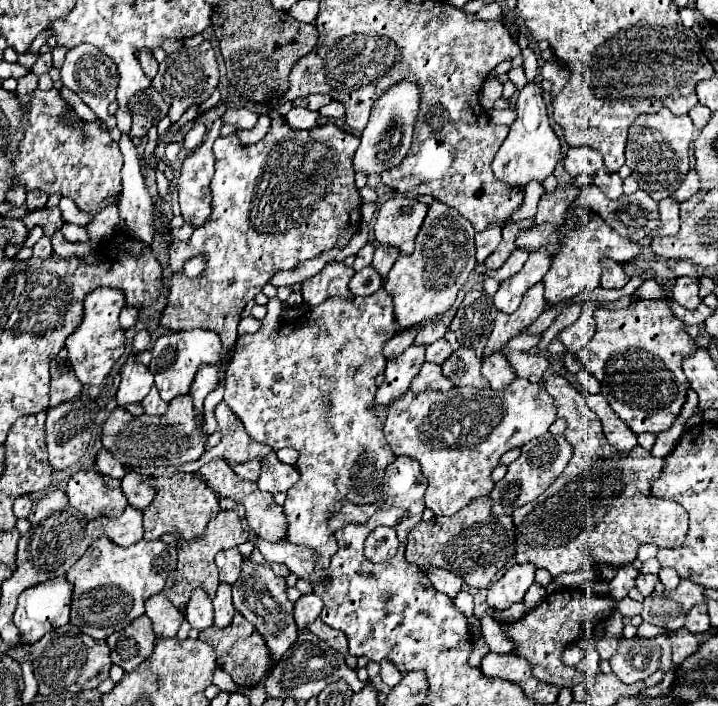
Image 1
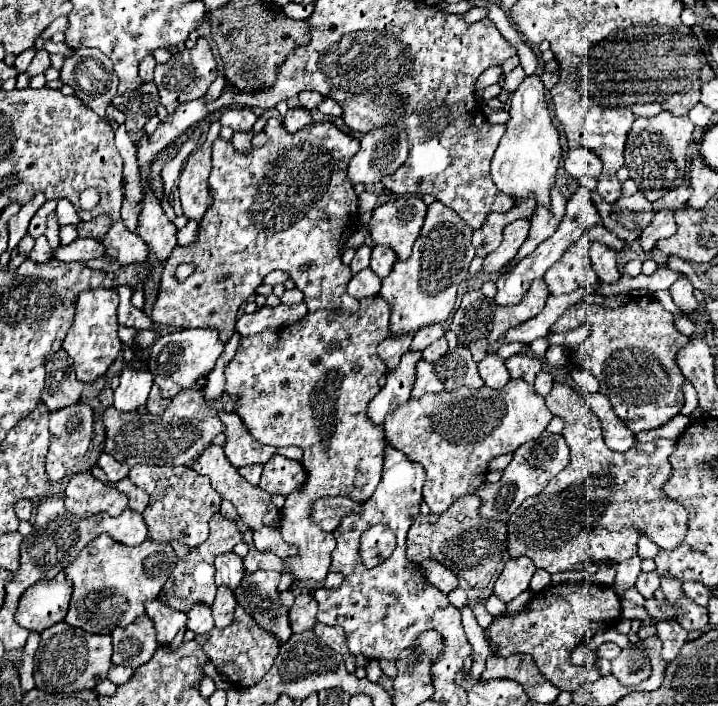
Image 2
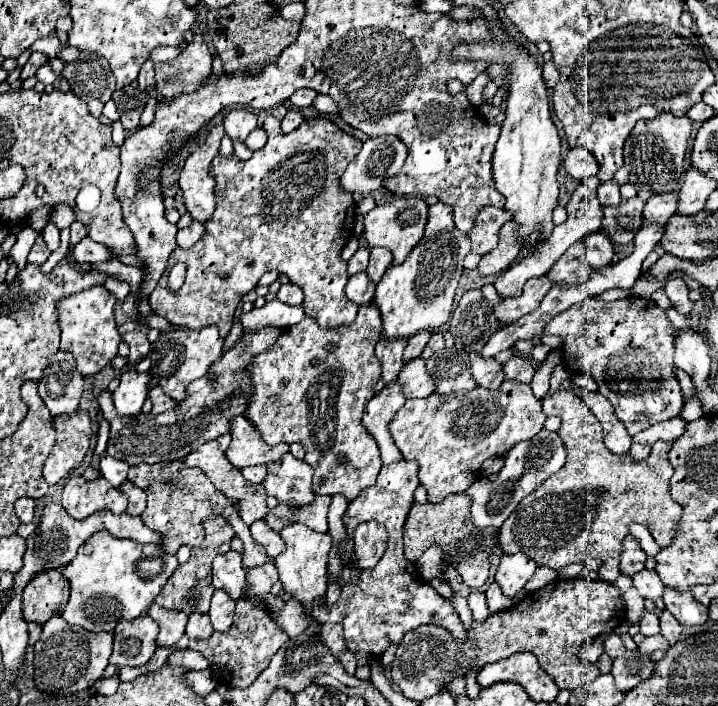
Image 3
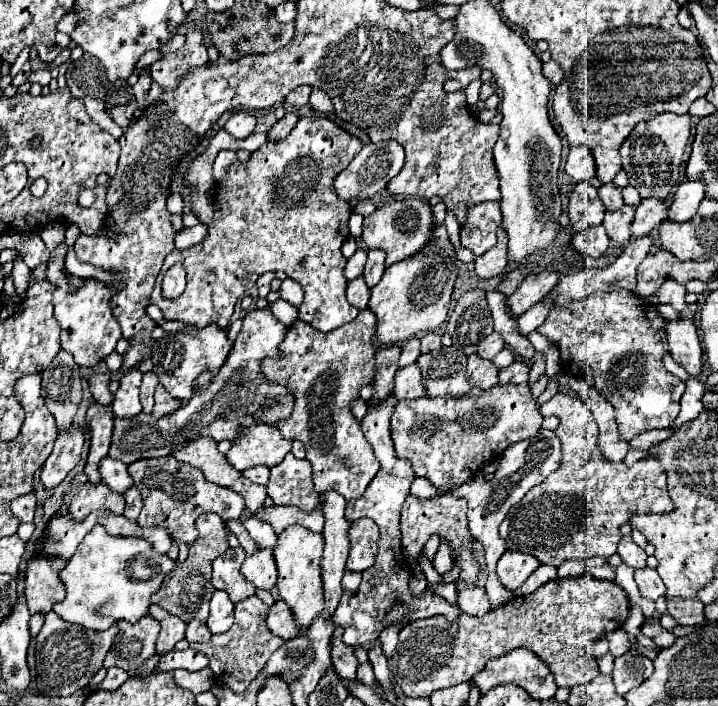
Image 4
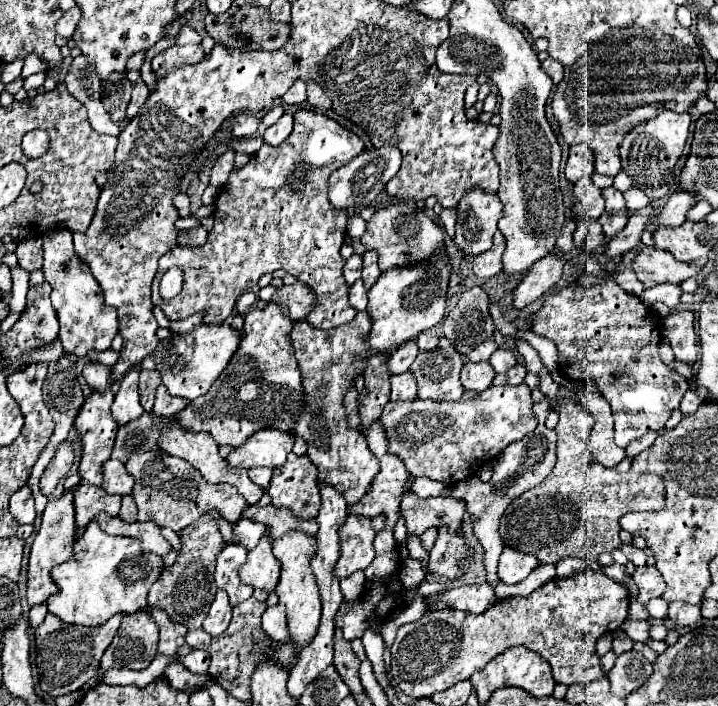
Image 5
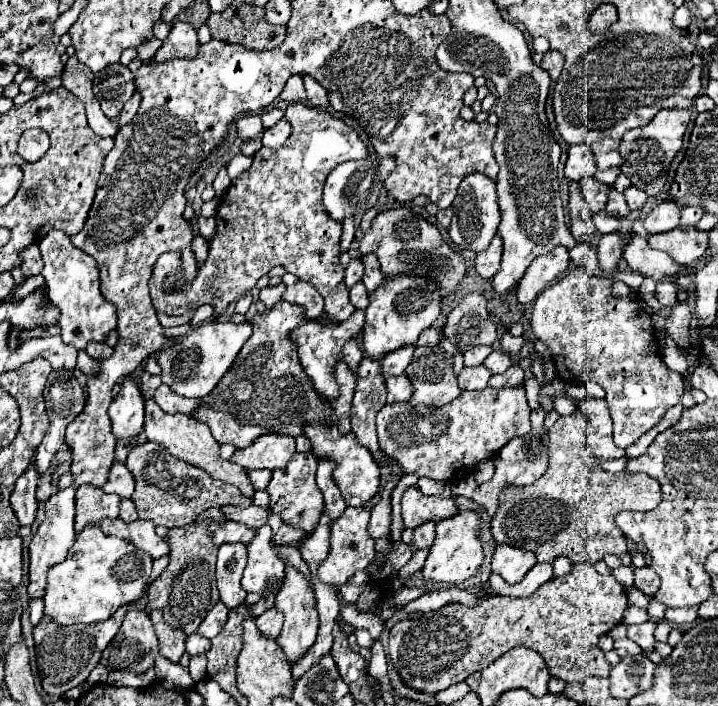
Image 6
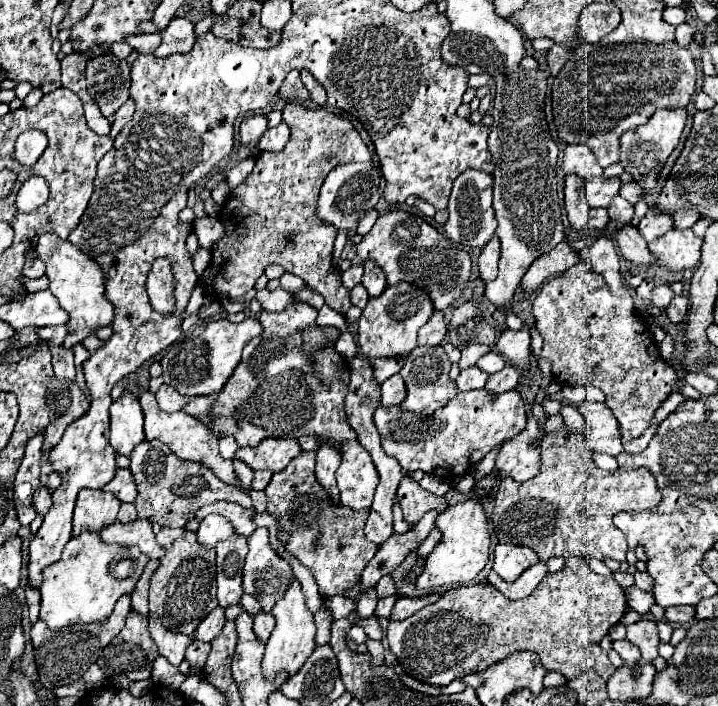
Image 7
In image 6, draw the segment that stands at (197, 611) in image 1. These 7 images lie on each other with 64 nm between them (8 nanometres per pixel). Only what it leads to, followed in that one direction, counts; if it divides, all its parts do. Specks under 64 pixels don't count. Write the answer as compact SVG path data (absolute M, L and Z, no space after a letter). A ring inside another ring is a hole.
M194 632L194 634L190 634L186 638L186 652L190 656L202 656L202 654L208 652L208 648L210 648L210 640L204 638L204 636L200 636L198 632Z

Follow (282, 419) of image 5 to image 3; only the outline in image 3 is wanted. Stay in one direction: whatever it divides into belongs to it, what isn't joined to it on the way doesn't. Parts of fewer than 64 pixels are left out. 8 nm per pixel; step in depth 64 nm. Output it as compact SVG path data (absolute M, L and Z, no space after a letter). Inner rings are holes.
M262 328L260 332L254 332L254 334L242 334L242 340L238 342L238 346L228 350L210 368L210 372L216 372L216 376L218 376L216 386L210 386L208 376L194 380L186 388L186 398L182 402L178 402L172 410L168 410L160 416L154 416L154 414L118 416L114 410L110 392L108 390L102 392L98 396L98 402L102 408L104 420L110 422L110 440L108 440L106 452L110 456L114 456L116 460L128 462L130 466L136 466L142 462L146 462L146 464L172 462L172 460L184 460L200 444L216 440L220 434L228 434L230 432L228 424L230 424L232 416L244 414L244 404L248 400L248 380L244 380L244 376L240 376L240 380L236 380L236 376L232 376L232 368L240 368L240 364L244 364L244 360L248 360L248 356L252 356L252 352L262 352L264 348L270 348L272 340L276 340L278 334L280 334L278 328Z

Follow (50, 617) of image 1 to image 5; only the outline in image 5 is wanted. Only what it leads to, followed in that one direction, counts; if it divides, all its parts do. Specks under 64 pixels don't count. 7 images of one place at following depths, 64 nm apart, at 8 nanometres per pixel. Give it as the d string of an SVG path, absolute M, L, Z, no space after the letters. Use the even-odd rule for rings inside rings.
M64 492L60 498L50 500L44 516L42 516L42 526L34 538L32 552L30 552L30 564L28 564L28 604L44 604L52 594L58 592L56 582L50 576L50 570L58 564L64 564L72 556L72 544L74 544L74 534L76 534L76 524L74 524L74 512L72 512L72 492Z

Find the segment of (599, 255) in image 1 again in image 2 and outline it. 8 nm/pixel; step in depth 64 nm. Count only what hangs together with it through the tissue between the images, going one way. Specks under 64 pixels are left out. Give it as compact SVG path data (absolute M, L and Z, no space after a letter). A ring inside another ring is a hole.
M604 224L588 228L576 242L572 242L568 252L564 252L562 258L544 274L544 282L548 284L548 292L552 296L570 294L578 288L592 288L598 282L590 258L592 242L600 242L614 252L622 252L628 248L628 244L624 244L624 240L614 236Z

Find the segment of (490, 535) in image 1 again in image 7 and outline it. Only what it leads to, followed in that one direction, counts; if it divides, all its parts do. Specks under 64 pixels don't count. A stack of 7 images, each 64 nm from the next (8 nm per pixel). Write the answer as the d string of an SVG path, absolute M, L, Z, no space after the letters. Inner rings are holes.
M404 476L404 480L398 486L398 504L404 512L404 520L414 526L428 510L444 512L448 508L446 498L438 498L430 492L426 492L418 482L412 482L412 478Z

